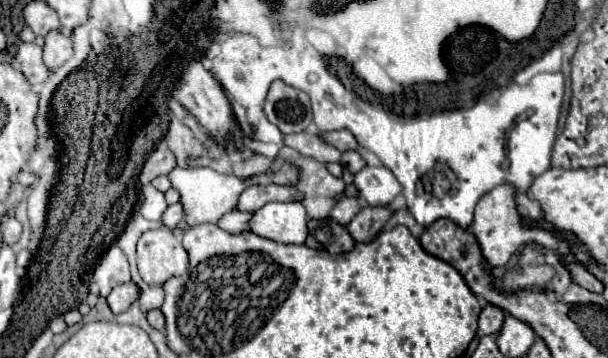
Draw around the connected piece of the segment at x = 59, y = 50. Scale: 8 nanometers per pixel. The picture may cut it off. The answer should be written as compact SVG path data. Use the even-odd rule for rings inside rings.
M58 28L56 32L48 32L44 38L44 64L50 70L56 70L72 56L72 38L70 32Z

